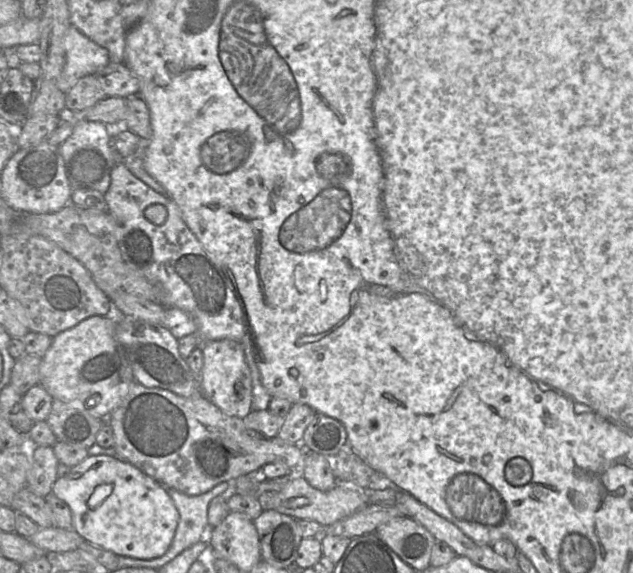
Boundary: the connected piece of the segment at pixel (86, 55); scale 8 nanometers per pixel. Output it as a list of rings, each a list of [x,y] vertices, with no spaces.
[[[71,25],[64,37],[66,63],[57,82],[67,93],[80,78],[94,74],[110,62],[107,49],[101,47]]]

